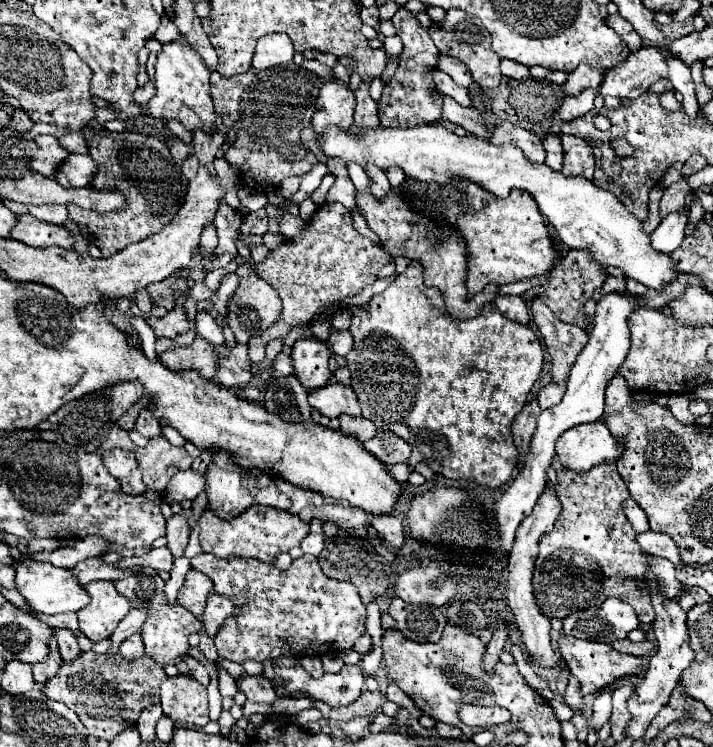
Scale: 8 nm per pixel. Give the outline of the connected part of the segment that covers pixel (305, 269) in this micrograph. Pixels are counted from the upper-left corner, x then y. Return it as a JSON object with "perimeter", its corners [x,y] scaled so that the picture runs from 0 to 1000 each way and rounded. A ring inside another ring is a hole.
{"perimeter":[[[474,270],[452,273],[421,316],[404,321],[390,335],[381,335],[370,353],[359,359],[362,369],[390,391],[398,407],[393,428],[387,428],[387,434],[367,447],[370,455],[398,452],[404,442],[432,436],[452,423],[460,410],[485,396],[502,394],[508,386],[522,380],[530,361],[547,351],[553,348],[544,337],[539,337],[536,327],[522,324],[496,308],[491,281]]]}

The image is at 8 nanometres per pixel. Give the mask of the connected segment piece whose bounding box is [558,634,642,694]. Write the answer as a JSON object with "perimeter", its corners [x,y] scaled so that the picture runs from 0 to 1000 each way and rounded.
{"perimeter":[[[791,849],[783,857],[783,870],[785,870],[799,902],[805,902],[813,910],[816,929],[830,929],[830,926],[858,916],[870,905],[886,905],[900,897],[900,881],[870,876],[856,862],[833,862],[827,857],[811,857],[805,851]]]}

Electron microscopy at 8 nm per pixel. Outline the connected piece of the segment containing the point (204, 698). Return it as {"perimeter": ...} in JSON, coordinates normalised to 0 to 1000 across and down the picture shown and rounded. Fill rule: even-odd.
{"perimeter":[[[236,905],[224,918],[224,942],[233,959],[244,967],[286,972],[292,961],[292,929],[272,905]]]}

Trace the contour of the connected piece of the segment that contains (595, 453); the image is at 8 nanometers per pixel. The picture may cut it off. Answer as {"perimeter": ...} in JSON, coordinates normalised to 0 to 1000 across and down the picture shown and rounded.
{"perimeter":[[[839,562],[794,576],[780,592],[780,610],[791,627],[825,632],[836,621],[864,618],[870,610],[870,597],[850,568]]]}

